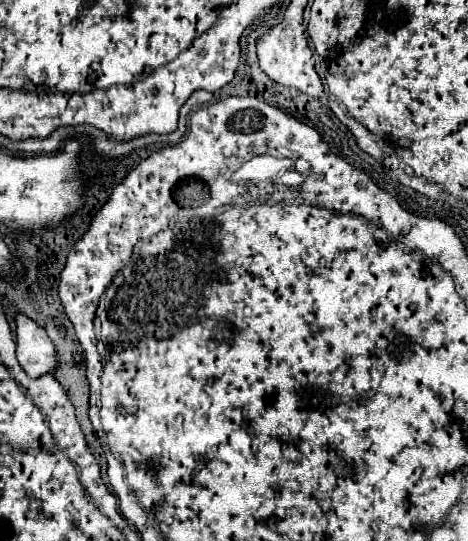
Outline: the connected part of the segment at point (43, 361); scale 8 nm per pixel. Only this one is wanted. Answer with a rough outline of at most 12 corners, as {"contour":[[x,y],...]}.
{"contour":[[16,315],[16,357],[32,379],[60,365],[46,331]]}

